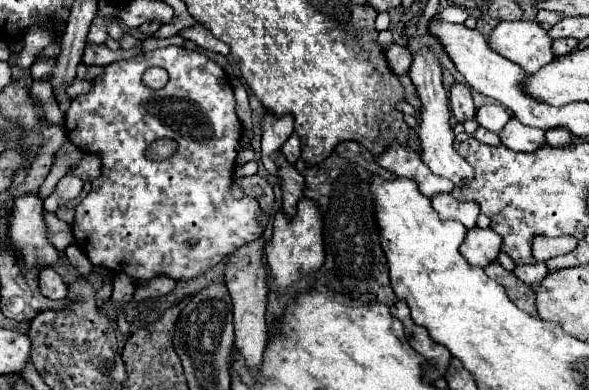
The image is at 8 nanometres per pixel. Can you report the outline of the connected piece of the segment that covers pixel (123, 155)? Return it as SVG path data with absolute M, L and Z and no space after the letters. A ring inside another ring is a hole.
M171 45L139 53L127 61L109 63L103 75L95 77L93 89L73 99L65 115L65 129L69 141L81 151L99 153L103 161L101 175L93 181L93 189L75 209L73 223L75 245L93 265L127 273L137 283L145 283L157 275L193 279L215 267L241 245L263 235L265 227L259 223L259 203L247 195L243 199L231 197L235 157L243 129L235 115L233 87L225 71L207 55ZM151 67L163 67L169 73L169 83L159 91L143 85L143 73ZM161 137L175 139L177 151L169 159L149 161L145 149ZM191 239L197 243L189 245Z

